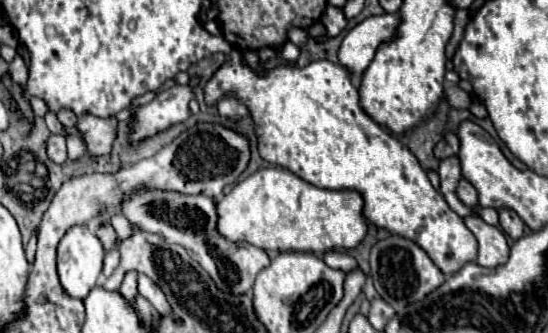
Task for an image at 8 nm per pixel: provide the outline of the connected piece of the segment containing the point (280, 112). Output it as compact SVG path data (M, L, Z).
M233 49L225 65L205 85L205 99L211 105L217 103L223 95L231 93L249 107L257 123L257 133L261 137L259 153L265 161L281 165L299 175L301 179L323 189L359 191L365 199L363 213L371 223L419 243L445 275L459 271L467 261L477 257L475 235L465 227L463 219L447 205L447 201L443 201L443 195L433 189L427 173L419 167L415 155L399 139L391 137L385 129L381 129L361 109L359 93L351 83L351 73L343 65L324 59L313 61L303 69L279 67L264 72L264 76L257 75L247 65L241 65L241 53Z

